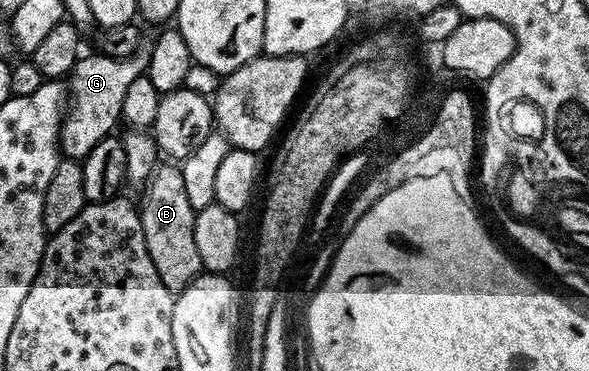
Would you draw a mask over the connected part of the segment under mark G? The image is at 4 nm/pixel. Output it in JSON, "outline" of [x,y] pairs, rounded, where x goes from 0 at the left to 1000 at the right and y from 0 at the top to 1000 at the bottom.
{"outline":[[[168,140],[138,154],[122,186],[112,232],[119,245],[122,288],[114,288],[102,334],[100,396],[107,423],[115,431],[139,431],[156,407],[166,377],[185,369],[205,326],[207,267],[214,259],[214,237],[221,237],[226,216],[246,208],[251,186],[251,148],[233,140],[219,156],[188,156]]]}

